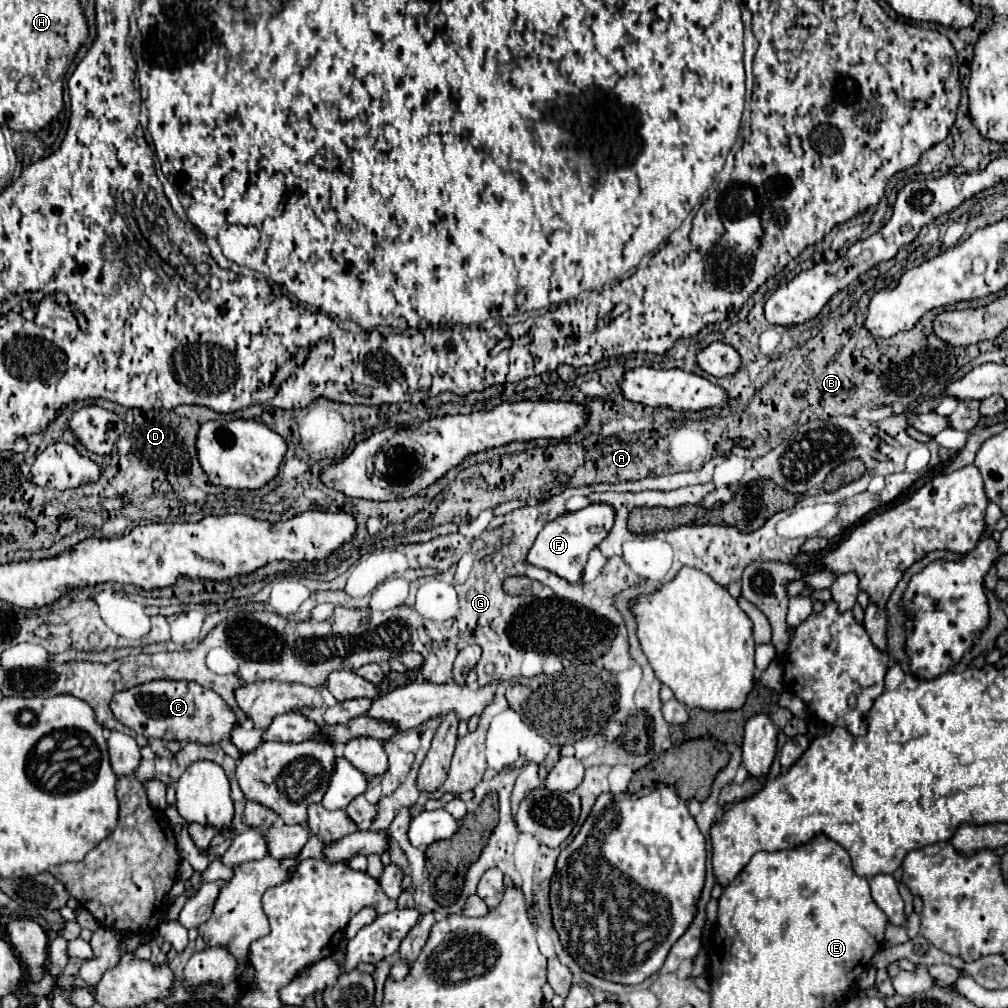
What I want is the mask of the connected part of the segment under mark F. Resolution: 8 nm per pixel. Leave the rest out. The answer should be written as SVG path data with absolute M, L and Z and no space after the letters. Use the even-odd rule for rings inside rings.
M592 503L576 513L560 515L554 521L546 523L546 527L538 533L528 553L528 563L566 579L570 585L576 585L586 567L588 553L596 545L600 545L602 539L606 539L606 535L612 529L612 523L614 523L614 509L610 505L600 505L600 503Z

